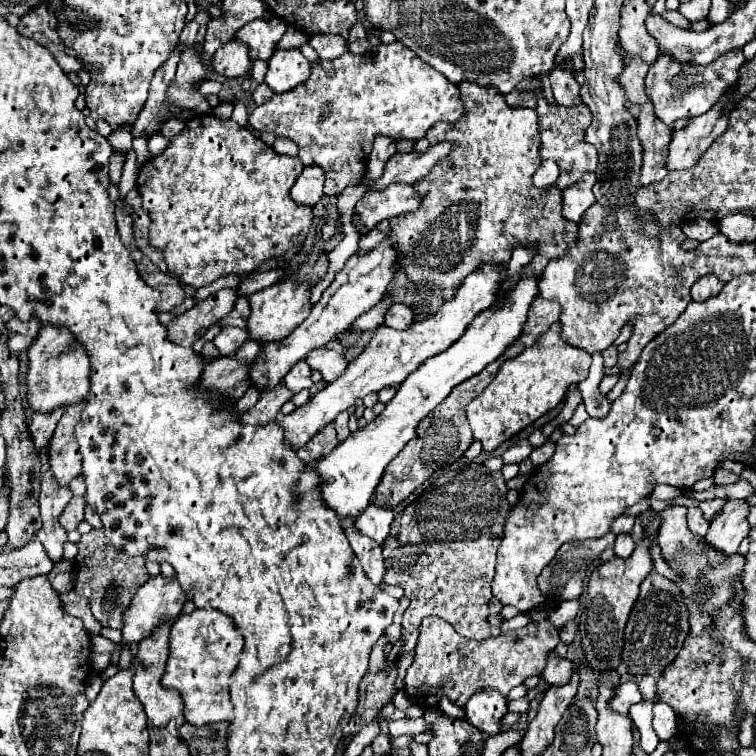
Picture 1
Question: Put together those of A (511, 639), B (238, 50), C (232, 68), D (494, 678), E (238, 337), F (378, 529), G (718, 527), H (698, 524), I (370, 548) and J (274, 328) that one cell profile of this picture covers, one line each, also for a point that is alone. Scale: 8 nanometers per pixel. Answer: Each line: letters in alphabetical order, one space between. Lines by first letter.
A D
B C
E
F
G
H
I
J

